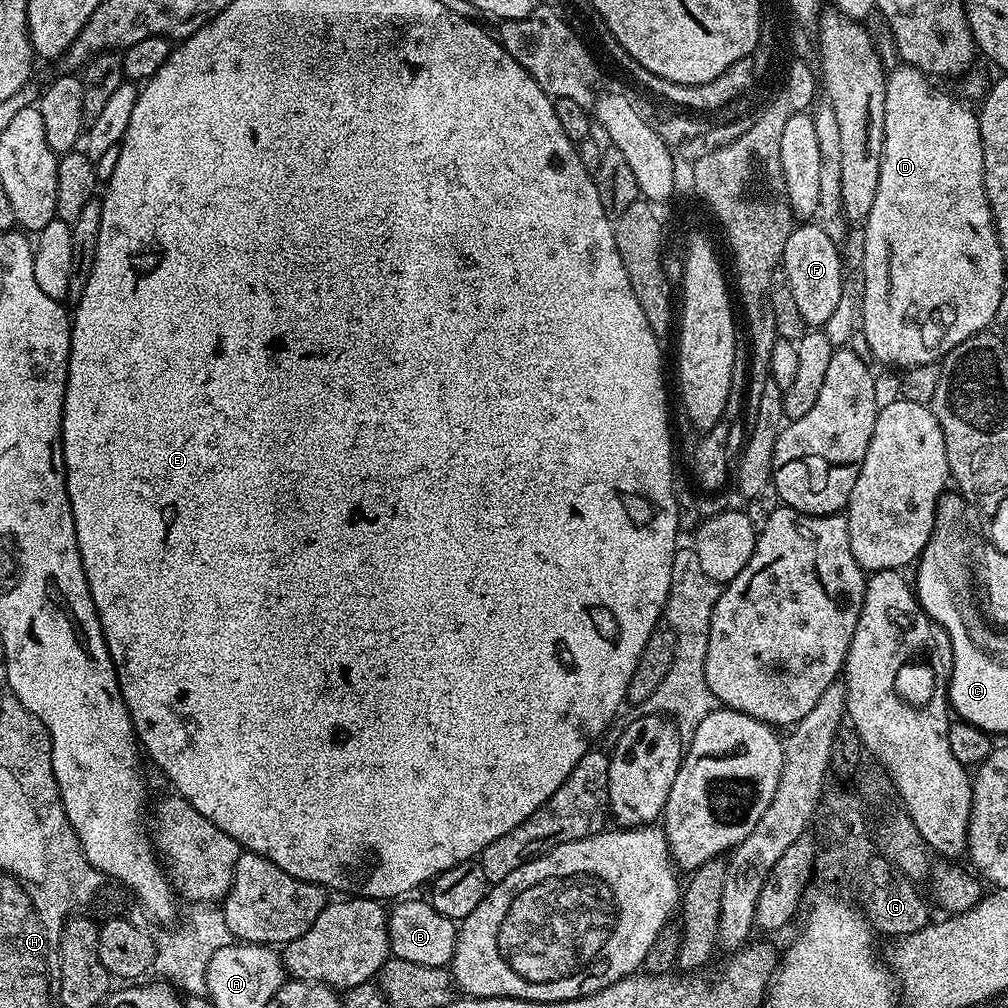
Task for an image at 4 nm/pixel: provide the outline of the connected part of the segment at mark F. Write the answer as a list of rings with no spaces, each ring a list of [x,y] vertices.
[[[804,222],[797,225],[786,240],[781,269],[783,279],[794,294],[794,303],[802,313],[805,325],[824,326],[824,323],[840,308],[840,299],[844,296],[844,272],[838,252],[837,241],[816,222]]]

